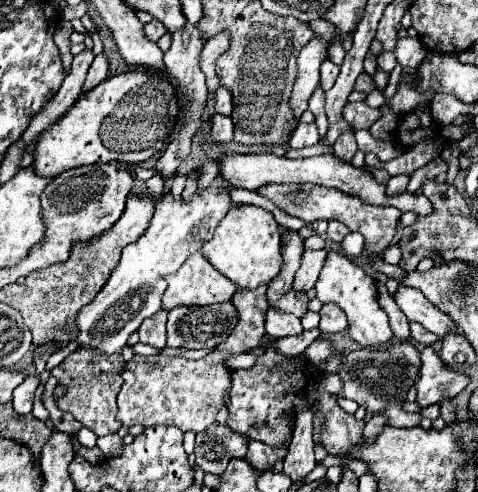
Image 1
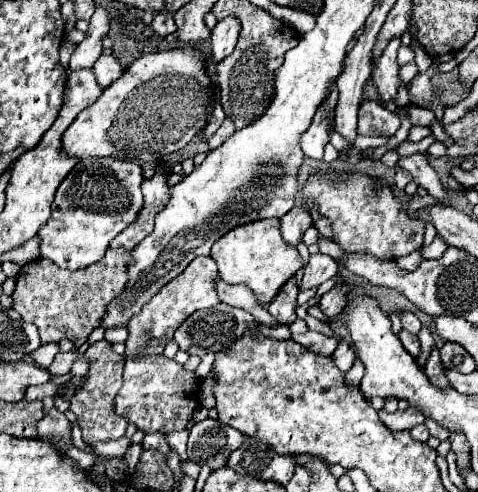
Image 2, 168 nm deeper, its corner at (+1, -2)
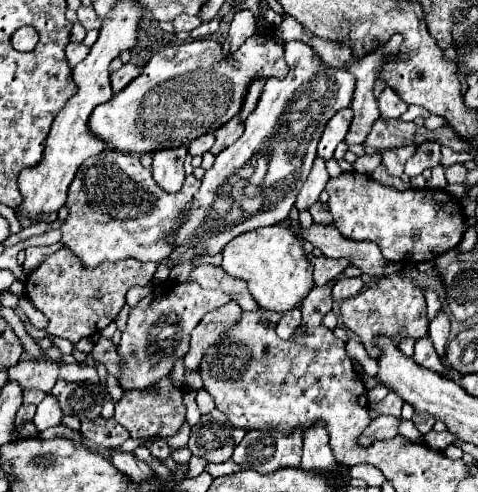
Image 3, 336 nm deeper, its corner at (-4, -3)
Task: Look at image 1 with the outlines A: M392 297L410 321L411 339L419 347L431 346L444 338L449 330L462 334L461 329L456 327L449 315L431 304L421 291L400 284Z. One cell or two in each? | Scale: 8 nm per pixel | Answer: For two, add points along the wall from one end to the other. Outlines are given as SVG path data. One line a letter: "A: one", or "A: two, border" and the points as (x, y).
A: two, border (410, 322), (418, 322), (426, 330), (440, 338)

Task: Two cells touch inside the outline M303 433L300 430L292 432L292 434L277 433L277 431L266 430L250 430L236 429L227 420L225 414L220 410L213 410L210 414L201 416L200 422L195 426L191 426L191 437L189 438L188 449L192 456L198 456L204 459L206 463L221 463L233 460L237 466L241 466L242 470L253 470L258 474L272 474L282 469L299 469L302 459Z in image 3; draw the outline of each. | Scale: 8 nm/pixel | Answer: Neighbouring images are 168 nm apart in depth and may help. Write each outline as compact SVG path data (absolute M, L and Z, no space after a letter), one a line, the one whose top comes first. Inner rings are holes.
M213 410L191 426L188 449L192 456L198 456L206 463L227 462L245 434L246 430L233 427L220 410Z
M250 430L246 431L242 441L235 446L231 460L241 466L242 470L253 470L258 474L272 474L282 469L299 469L302 459L303 433L300 430L292 434L277 431Z

